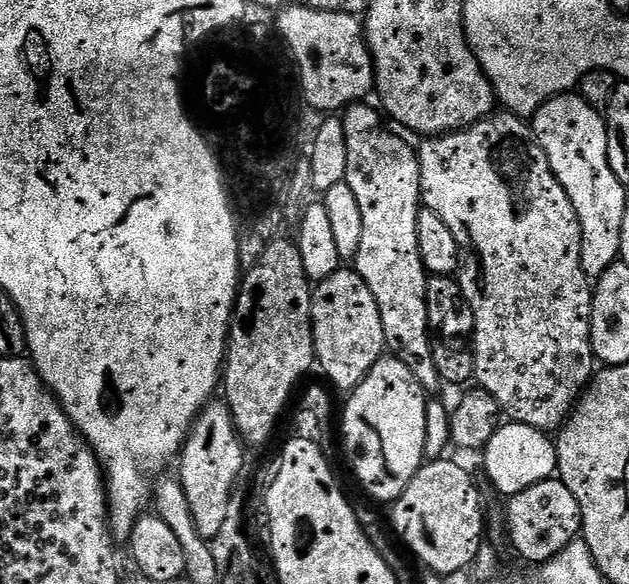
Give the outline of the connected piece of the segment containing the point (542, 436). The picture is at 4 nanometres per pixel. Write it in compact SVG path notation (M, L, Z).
M513 422L503 423L496 434L492 434L484 450L486 476L502 498L520 494L520 490L528 490L528 486L536 486L557 473L558 450L555 441L546 436L549 435L543 429Z

